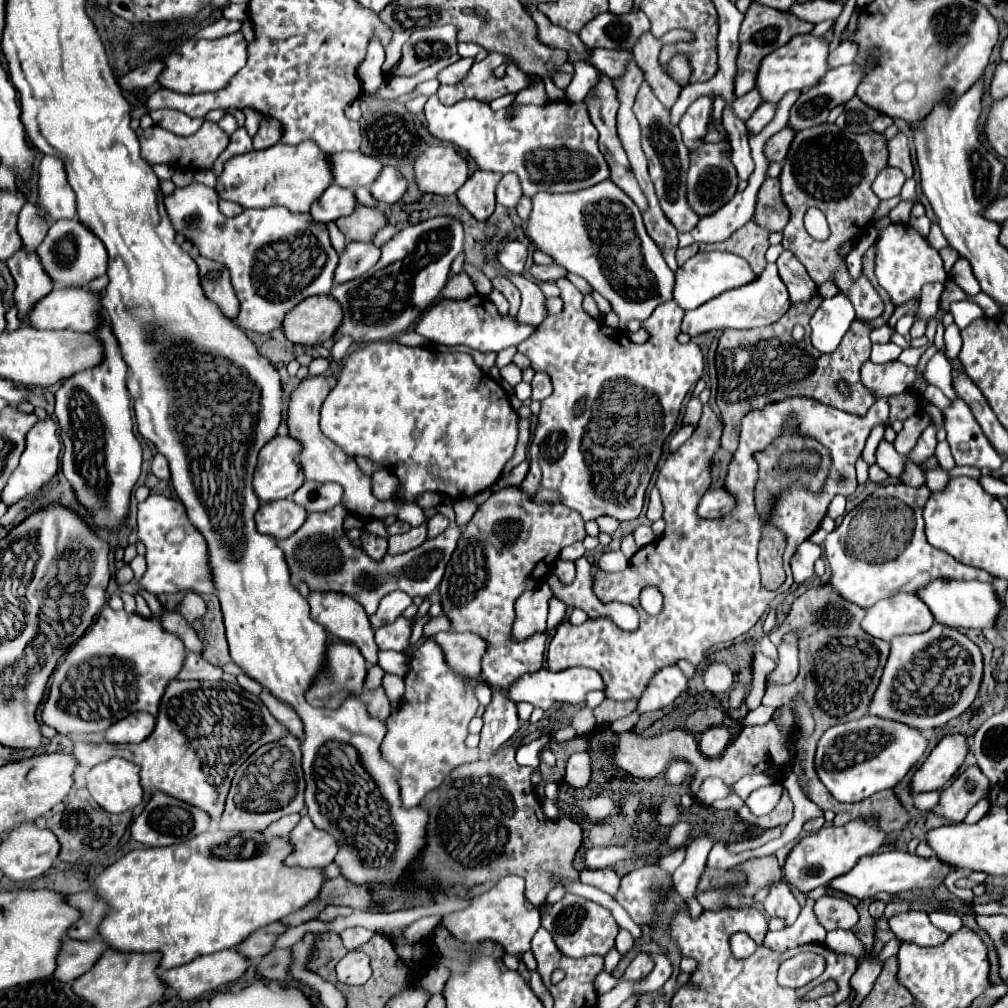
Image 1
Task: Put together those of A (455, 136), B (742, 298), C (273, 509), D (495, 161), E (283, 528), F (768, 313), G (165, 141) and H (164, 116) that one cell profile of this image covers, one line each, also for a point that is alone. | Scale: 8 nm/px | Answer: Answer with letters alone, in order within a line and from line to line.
A D
B F
C E
G
H

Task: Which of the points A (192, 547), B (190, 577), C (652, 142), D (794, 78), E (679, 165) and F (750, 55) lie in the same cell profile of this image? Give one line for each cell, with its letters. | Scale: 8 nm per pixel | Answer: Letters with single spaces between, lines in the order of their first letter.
A B
C E
D
F

